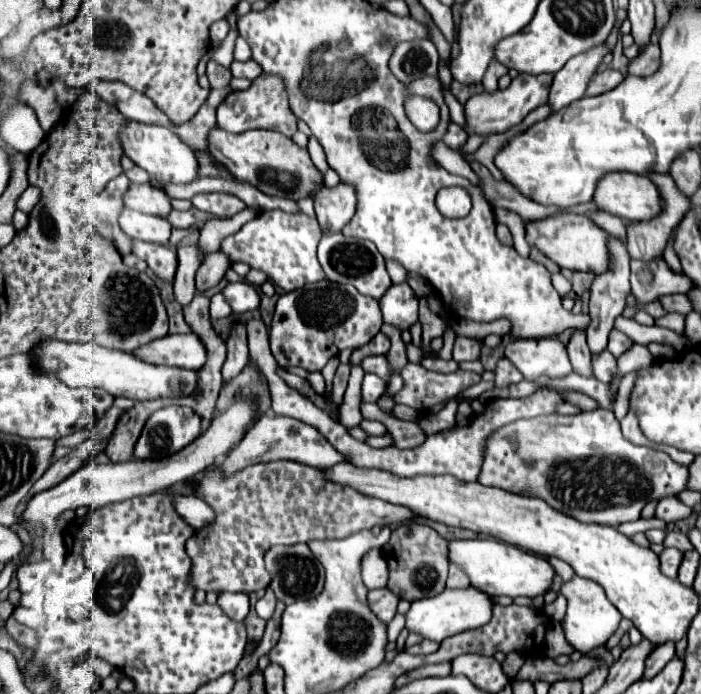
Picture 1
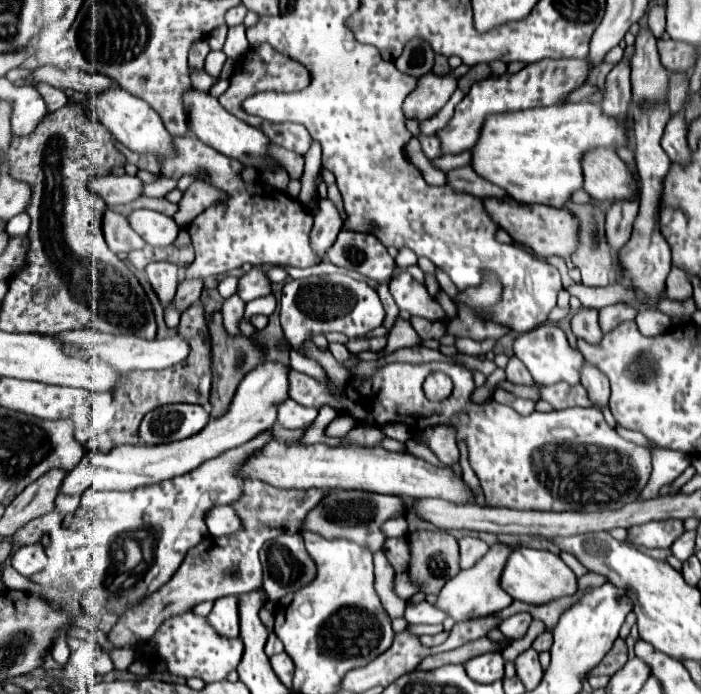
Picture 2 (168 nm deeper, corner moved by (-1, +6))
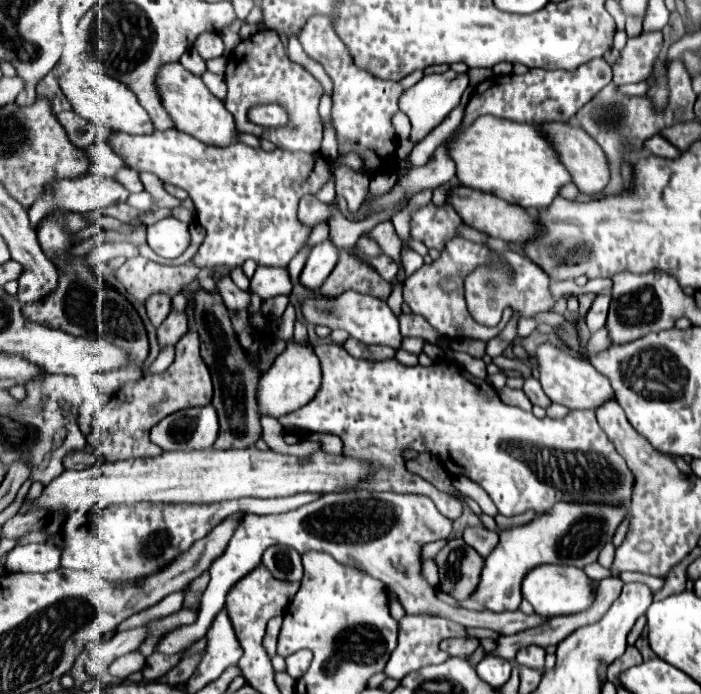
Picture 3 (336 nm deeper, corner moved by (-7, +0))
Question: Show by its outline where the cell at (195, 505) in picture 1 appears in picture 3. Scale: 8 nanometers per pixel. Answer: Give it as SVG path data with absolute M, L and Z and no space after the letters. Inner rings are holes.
M348 490L348 492L332 492L324 494L318 500L296 508L286 514L272 514L272 516L258 516L258 514L244 514L236 530L228 542L226 552L216 558L210 566L210 584L208 592L204 592L204 600L200 602L198 610L198 620L190 626L178 626L172 632L166 632L158 646L156 652L164 656L172 656L182 652L184 648L192 646L200 638L206 636L212 620L216 614L224 608L226 594L230 588L248 576L256 566L260 566L262 554L266 548L274 544L284 544L296 548L300 554L308 550L318 550L330 554L334 560L342 564L352 564L354 568L360 568L368 572L370 576L376 576L382 580L388 590L394 590L398 600L402 602L402 608L406 614L412 616L440 616L446 620L452 620L462 626L474 626L474 628L490 628L498 632L500 636L504 634L516 634L534 626L540 626L546 618L532 614L526 616L522 610L514 612L488 612L488 610L470 610L470 608L460 608L460 606L450 606L444 604L436 598L436 592L426 580L420 576L420 548L426 542L442 540L450 534L452 530L452 520L442 516L434 502L426 496L408 496L408 494L392 494L392 492L376 492L376 490ZM356 492L356 494L354 494ZM372 510L372 512L370 512ZM386 520L388 520L388 530L386 530ZM370 526L372 526L372 542L370 542ZM354 528L356 528L356 538L354 538Z

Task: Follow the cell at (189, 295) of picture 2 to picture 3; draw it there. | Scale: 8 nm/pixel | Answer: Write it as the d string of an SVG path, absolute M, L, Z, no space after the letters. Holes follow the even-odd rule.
M170 312L168 318L160 324L158 328L158 342L160 346L168 346L168 344L176 344L180 340L180 336L184 336L184 332L188 332L188 314L184 312Z

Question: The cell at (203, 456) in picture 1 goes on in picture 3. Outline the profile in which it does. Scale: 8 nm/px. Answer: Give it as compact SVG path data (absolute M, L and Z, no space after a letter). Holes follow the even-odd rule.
M292 342L286 346L286 350L274 360L268 372L264 372L258 380L256 388L256 398L258 398L258 414L260 416L270 416L270 418L282 418L302 406L306 406L322 380L320 372L320 362L318 356L314 354L312 346L302 346L298 342Z

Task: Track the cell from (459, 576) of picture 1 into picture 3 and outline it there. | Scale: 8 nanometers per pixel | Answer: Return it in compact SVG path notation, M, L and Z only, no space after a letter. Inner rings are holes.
M466 528L464 542L468 546L472 546L482 558L486 558L498 544L498 534L492 530L486 530L486 528Z

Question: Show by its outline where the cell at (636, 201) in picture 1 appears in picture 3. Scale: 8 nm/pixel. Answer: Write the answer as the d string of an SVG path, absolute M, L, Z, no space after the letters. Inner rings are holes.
M544 124L542 128L544 132L552 132L552 140L556 140L556 148L560 148L560 156L564 156L564 166L568 168L568 172L572 172L578 190L584 194L600 194L608 186L610 168L606 154L598 146L598 142L576 124Z

